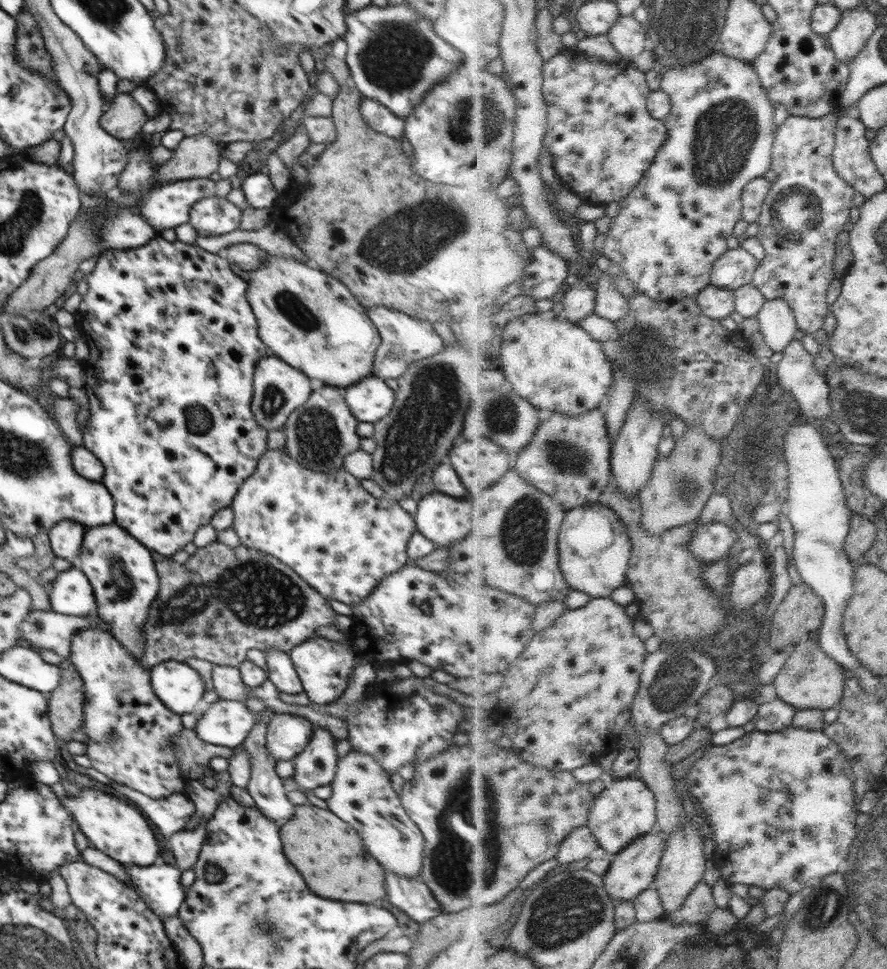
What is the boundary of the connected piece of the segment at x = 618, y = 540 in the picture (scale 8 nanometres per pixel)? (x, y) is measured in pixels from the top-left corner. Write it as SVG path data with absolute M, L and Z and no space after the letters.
M600 502L583 507L579 506L568 511L567 519L564 521L561 530L560 549L561 567L574 591L587 592L593 598L610 597L616 592L616 588L624 586L626 580L629 580L631 558L634 554L634 541L623 517L611 506Z

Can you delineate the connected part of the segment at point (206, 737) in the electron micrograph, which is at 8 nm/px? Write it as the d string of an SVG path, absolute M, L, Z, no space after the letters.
M220 699L202 713L196 722L200 740L232 750L243 744L264 712L250 712L246 701Z

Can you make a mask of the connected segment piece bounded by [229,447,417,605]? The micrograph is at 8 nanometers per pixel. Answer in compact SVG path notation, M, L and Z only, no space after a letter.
M285 447L266 449L264 451L264 454L258 459L256 470L240 485L237 495L232 499L232 505L229 507L234 512L232 528L236 531L241 545L274 556L274 558L292 568L302 580L316 589L325 599L333 598L334 600L338 600L338 602L344 602L344 604L348 605L358 604L362 600L366 600L384 576L388 576L408 565L407 544L410 538L417 532L414 516L410 515L404 508L400 507L398 502L392 499L385 497L381 499L375 498L362 487L360 479L350 474L344 467L336 469L332 473L314 471L308 467L304 467L296 459L292 459L292 456L288 455Z

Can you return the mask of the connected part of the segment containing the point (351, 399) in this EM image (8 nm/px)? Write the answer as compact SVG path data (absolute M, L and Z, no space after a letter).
M368 375L346 387L344 401L360 423L375 423L390 414L395 392L384 380L376 375Z

